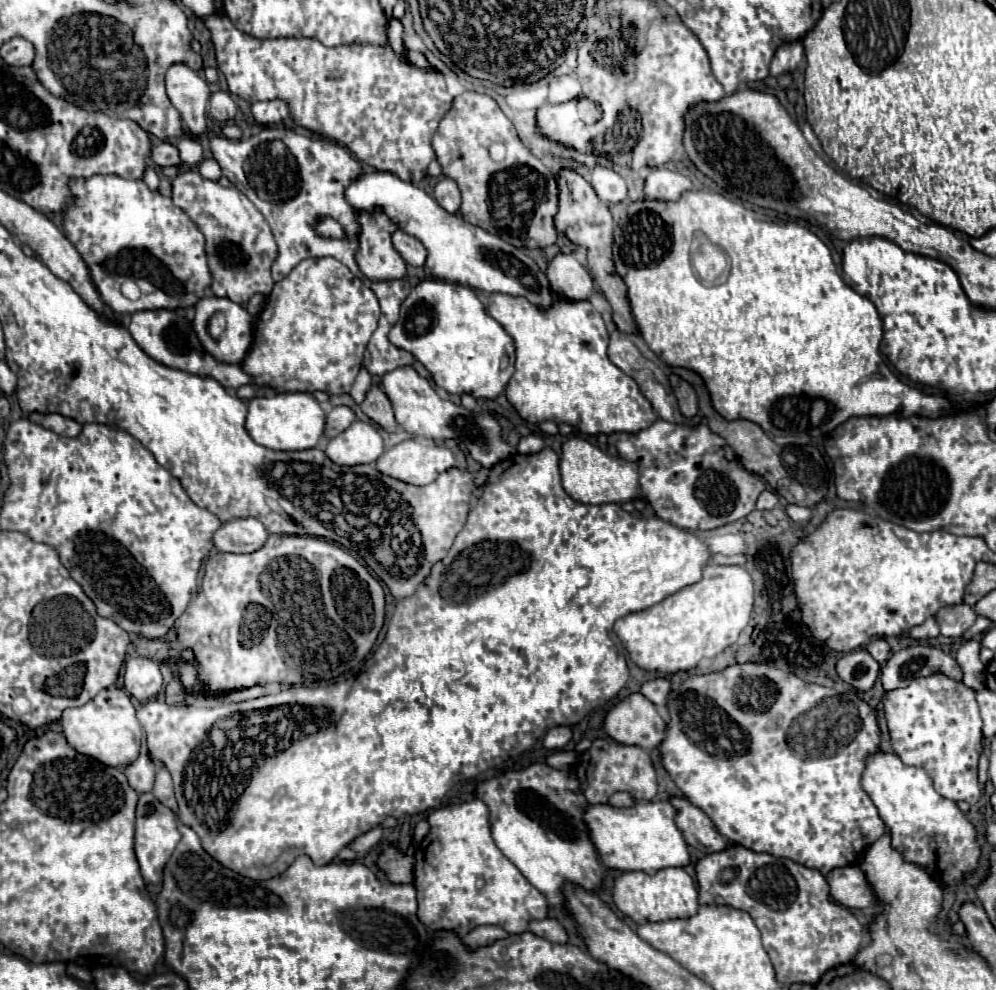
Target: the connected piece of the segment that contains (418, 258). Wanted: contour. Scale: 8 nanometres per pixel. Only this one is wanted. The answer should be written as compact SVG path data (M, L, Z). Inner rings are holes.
M396 231L392 235L392 243L394 243L396 251L404 257L406 263L416 265L416 267L424 265L426 257L428 257L428 251L424 249L424 245L416 237L412 237L412 235L404 233L404 231Z

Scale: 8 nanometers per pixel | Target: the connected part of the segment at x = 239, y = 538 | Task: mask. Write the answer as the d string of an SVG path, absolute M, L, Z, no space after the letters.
M240 517L224 523L212 537L218 551L228 553L252 553L260 549L268 539L268 531L254 517Z

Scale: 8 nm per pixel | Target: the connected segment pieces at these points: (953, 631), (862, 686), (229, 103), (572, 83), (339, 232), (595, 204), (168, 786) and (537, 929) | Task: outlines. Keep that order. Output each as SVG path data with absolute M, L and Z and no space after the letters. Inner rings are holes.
M960 603L960 605L948 605L944 609L940 609L934 619L938 621L940 625L940 633L944 637L950 637L950 639L956 639L956 637L962 637L972 625L974 625L974 619L976 619L976 611L974 607L970 607L968 603Z
M860 649L860 651L852 651L848 655L844 655L838 665L836 671L840 675L842 681L846 681L848 685L860 689L860 691L868 691L880 673L880 665L874 661L874 657Z
M216 91L216 93L210 95L210 115L212 115L212 119L224 123L228 119L234 119L236 111L238 111L236 103L230 99L228 93Z
M562 75L562 77L554 77L550 81L548 101L550 103L566 103L566 101L580 97L580 93L582 93L582 87L580 87L576 75Z
M322 217L320 221L316 221L316 233L320 233L320 237L328 237L328 239L348 237L346 229L332 217Z
M568 169L560 171L558 187L560 187L560 209L554 217L556 229L560 233L564 233L572 243L578 243L578 245L586 247L590 273L596 279L596 283L600 285L600 289L604 293L604 297L608 299L608 303L612 305L614 321L616 321L618 329L620 331L634 331L634 319L630 315L630 307L628 307L628 301L626 301L626 285L618 275L614 275L614 261L612 261L614 221L612 221L612 215L610 215L608 207L604 203L600 203L594 189L574 171L568 171Z
M160 769L156 773L156 781L154 781L154 789L152 793L156 795L156 799L166 805L168 809L172 809L172 813L176 815L176 821L178 821L178 803L176 803L176 797L174 797L174 789L172 789L172 777L168 773L168 769Z
M542 919L542 921L532 921L530 931L534 931L538 937L544 937L554 943L566 943L568 935L564 927L556 919Z

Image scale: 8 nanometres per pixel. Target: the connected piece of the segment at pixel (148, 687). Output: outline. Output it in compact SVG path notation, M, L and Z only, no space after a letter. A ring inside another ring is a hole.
M144 657L128 659L124 667L124 689L140 703L156 697L162 689L160 665Z

